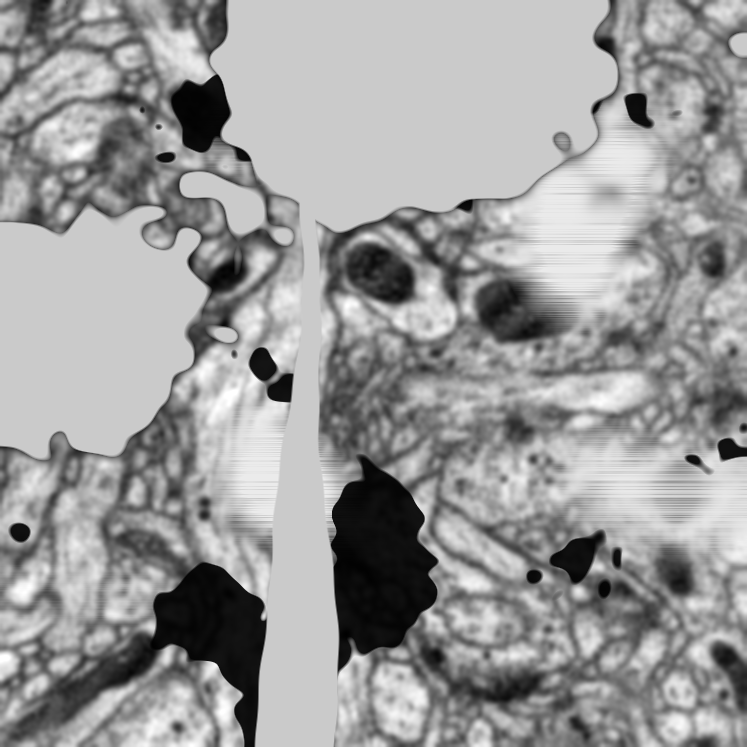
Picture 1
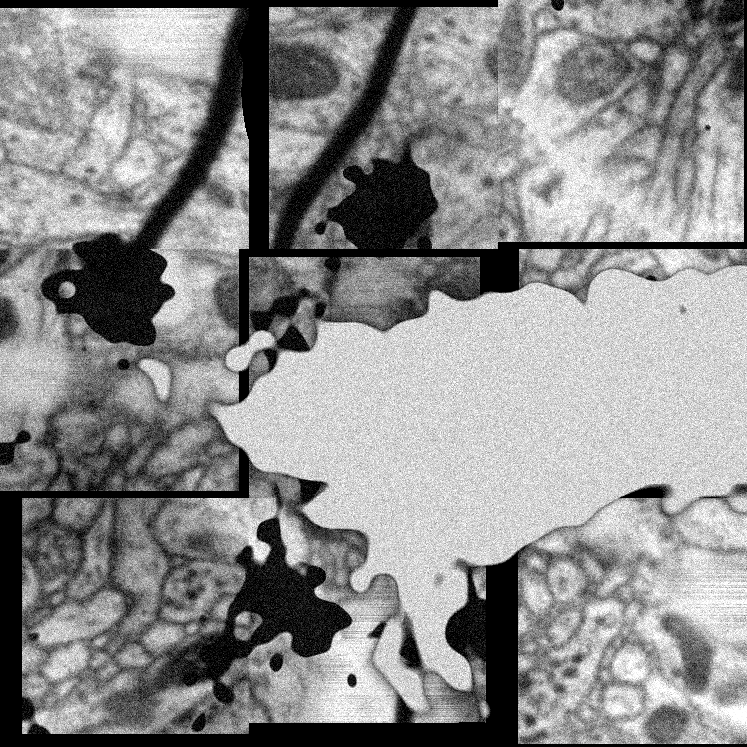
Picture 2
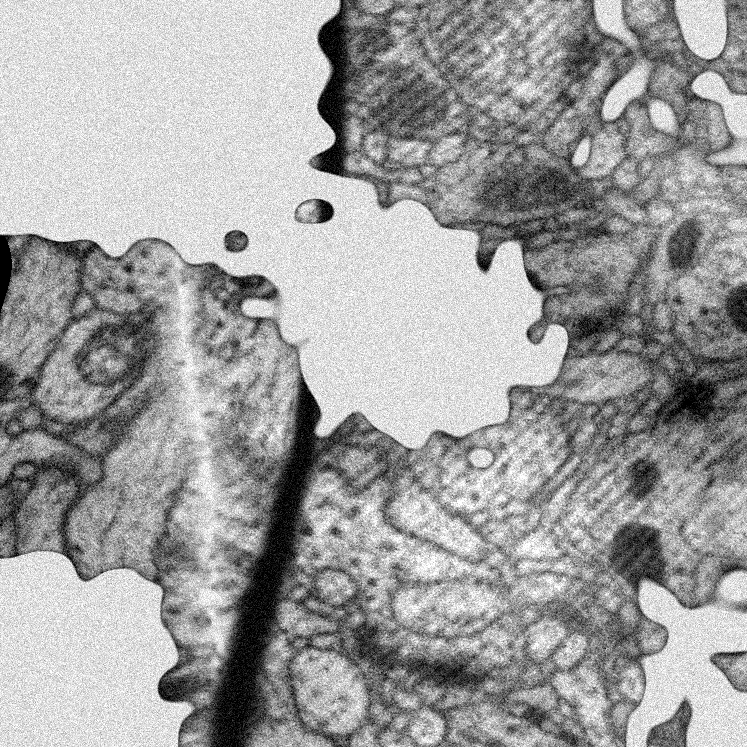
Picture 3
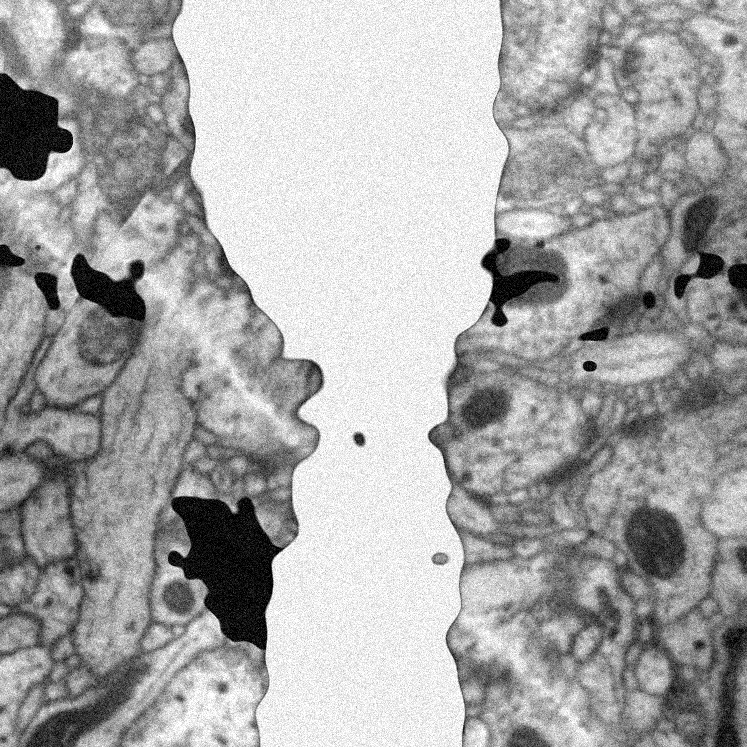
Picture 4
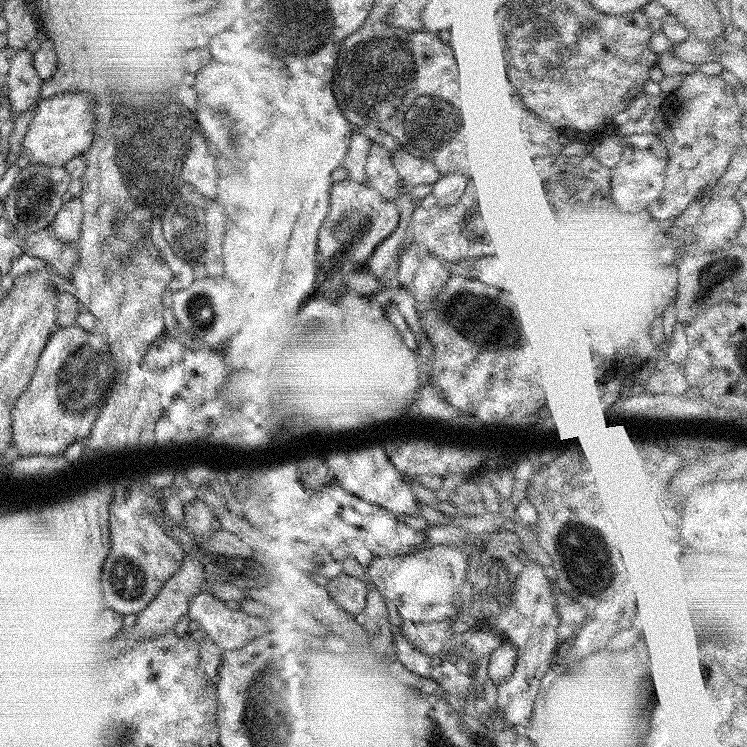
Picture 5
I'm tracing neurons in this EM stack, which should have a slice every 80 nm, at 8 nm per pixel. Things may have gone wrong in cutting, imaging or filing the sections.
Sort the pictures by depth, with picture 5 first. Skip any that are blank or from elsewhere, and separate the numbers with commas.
5, 4, 3, 1, 2

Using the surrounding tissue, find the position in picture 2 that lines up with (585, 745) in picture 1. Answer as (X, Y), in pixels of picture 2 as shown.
(541, 723)

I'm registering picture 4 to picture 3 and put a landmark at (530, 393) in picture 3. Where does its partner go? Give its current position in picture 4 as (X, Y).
(553, 378)

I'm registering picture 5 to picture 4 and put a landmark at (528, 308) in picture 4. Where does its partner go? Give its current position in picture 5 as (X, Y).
(483, 363)

